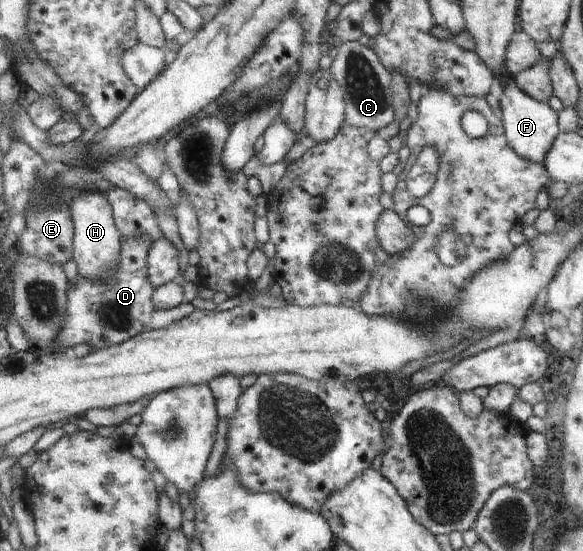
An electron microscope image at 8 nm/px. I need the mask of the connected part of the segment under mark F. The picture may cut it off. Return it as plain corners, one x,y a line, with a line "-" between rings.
507,83
503,87
499,101
501,105
501,123
509,147
512,147
513,151
521,156
521,159
543,166
545,153
549,151
549,147
551,147
551,143
557,135
557,119
555,117
558,115
553,113
553,109
547,103
539,103
539,101
531,99
529,95
525,95
524,91
515,87
513,83

